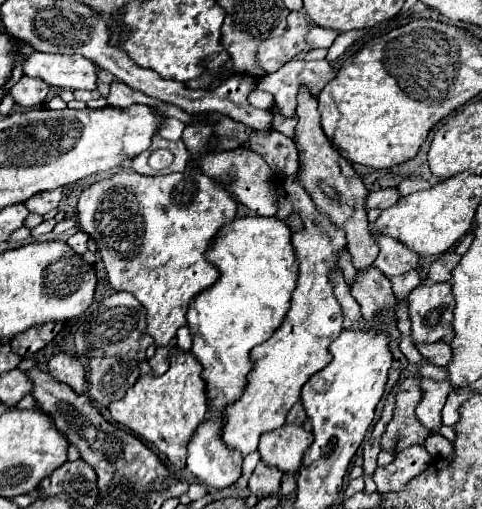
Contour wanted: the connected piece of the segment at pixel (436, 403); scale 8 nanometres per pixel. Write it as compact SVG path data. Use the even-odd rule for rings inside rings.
M422 379L422 389L424 389L424 397L416 409L416 417L430 433L438 433L438 429L442 427L442 415L440 415L442 407L446 403L448 393L451 393L455 387L448 381Z

